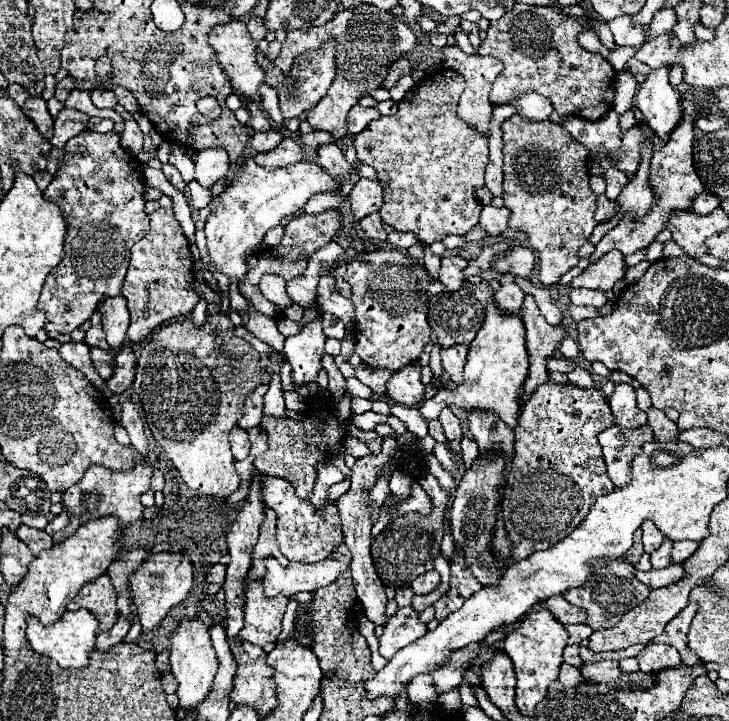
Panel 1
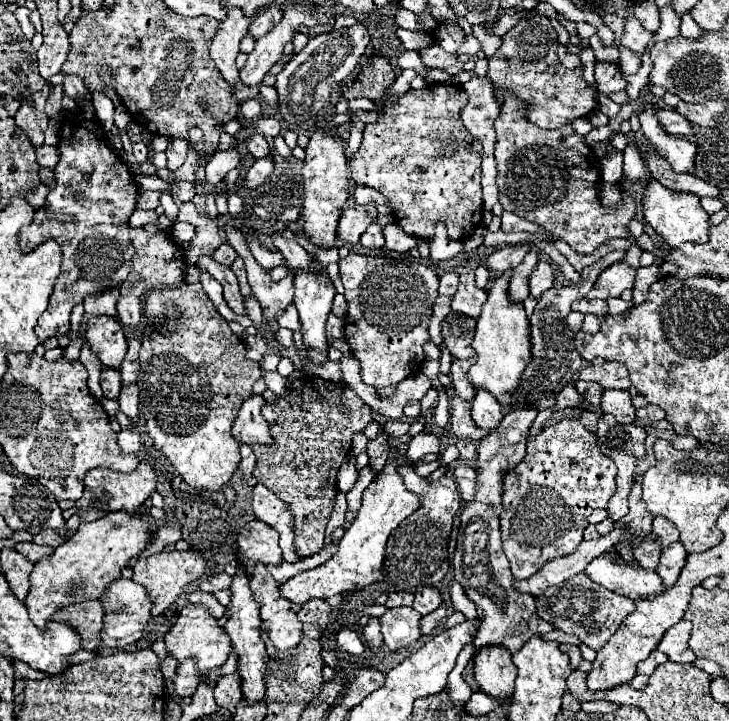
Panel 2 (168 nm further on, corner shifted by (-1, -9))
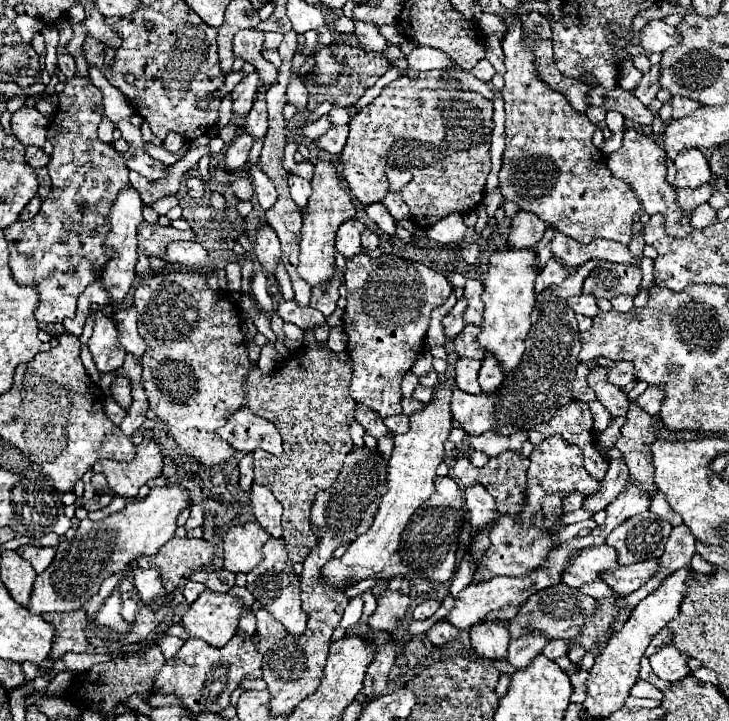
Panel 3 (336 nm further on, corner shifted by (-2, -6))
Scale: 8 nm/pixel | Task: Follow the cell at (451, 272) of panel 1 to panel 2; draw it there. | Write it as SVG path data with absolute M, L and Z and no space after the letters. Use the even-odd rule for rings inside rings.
M461 275L459 277L459 287L457 293L451 299L451 309L469 317L477 317L481 313L481 305L487 299L485 289L477 289L473 283L473 275Z

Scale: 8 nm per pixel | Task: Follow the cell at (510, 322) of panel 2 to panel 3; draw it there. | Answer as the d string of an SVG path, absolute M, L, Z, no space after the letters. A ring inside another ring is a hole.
M502 246L496 254L490 256L488 274L484 280L484 324L480 342L486 350L494 352L504 372L518 366L524 354L524 340L530 330L530 312L534 308L534 280L538 276L536 248L510 248Z

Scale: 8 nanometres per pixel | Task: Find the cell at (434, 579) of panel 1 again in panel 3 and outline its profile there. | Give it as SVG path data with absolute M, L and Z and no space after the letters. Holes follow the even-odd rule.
M426 598L424 602L420 602L420 604L414 608L412 618L414 618L414 620L426 620L426 618L430 618L438 608L440 608L440 602L438 602L438 600Z

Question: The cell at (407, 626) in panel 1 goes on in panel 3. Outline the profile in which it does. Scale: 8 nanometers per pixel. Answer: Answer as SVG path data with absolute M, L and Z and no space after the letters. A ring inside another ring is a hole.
M382 590L378 594L378 608L370 616L368 626L374 630L398 630L408 622L410 598L402 592Z

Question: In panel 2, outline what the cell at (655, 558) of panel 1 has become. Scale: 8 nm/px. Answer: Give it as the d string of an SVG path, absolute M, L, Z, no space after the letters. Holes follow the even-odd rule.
M647 537L645 541L641 541L641 545L637 545L637 549L633 549L633 557L641 563L643 569L655 571L659 567L661 545L657 545L657 541L653 537Z

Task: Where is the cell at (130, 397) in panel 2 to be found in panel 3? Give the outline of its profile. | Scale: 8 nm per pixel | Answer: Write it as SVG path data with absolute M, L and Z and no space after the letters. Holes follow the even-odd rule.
M126 352L126 358L124 358L124 370L126 370L126 374L128 374L128 380L130 380L132 384L138 384L138 382L140 382L142 368L140 368L138 360L136 360L132 354L128 354L128 352Z

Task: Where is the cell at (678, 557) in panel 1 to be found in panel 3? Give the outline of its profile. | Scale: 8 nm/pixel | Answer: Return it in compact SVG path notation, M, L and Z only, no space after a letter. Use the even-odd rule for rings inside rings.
M646 560L638 564L628 564L628 566L618 566L606 574L602 574L602 580L618 594L618 596L628 596L640 586L644 586L658 570L658 560Z

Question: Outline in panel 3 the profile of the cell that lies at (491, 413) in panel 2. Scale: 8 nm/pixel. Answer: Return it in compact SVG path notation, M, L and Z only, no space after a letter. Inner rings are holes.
M486 352L486 358L482 360L482 368L480 368L480 386L484 392L490 392L490 390L498 390L500 382L504 378L504 370L502 366L498 364L498 360L494 358L494 354Z

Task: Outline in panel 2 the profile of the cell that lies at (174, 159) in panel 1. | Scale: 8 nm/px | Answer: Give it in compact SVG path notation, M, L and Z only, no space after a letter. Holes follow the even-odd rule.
M169 139L169 147L165 151L167 155L167 169L169 171L177 171L183 161L185 161L185 155L189 151L189 145L187 141L181 141L181 139Z

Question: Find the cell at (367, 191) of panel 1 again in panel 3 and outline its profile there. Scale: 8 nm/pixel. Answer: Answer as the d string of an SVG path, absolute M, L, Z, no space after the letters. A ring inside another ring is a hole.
M352 218L350 222L344 222L338 228L338 234L336 234L336 250L344 258L352 258L352 256L362 254L360 236L362 236L364 230L366 230L366 226L358 218Z

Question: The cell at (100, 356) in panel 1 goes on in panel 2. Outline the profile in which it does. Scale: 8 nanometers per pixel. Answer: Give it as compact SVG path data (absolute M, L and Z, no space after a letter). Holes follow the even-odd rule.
M105 367L101 371L101 387L103 387L103 395L107 399L117 399L119 391L121 391L121 373L119 373L119 369Z

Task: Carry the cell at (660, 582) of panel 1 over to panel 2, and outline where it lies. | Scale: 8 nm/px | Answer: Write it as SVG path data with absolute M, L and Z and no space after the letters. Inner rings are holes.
M609 555L595 557L585 573L599 585L605 585L607 589L621 593L629 599L651 599L667 591L657 573L649 573L641 567L635 569L629 563L611 561Z

